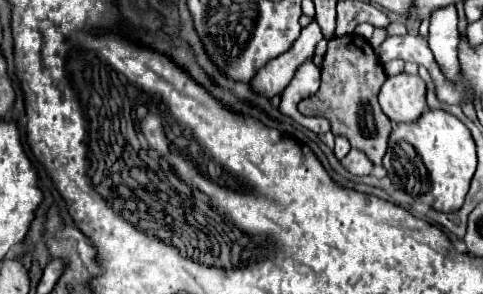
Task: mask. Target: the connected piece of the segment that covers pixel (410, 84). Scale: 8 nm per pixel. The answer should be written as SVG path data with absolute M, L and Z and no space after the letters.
M398 73L384 81L378 101L390 121L416 121L426 111L426 83L420 75Z

